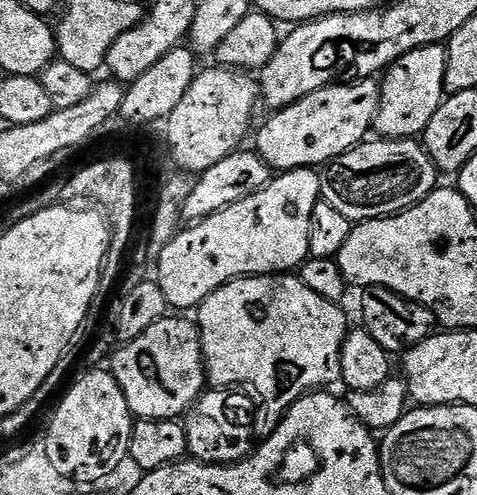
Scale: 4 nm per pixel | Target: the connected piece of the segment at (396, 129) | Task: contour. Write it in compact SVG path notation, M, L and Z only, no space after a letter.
M440 43L411 49L411 53L396 59L380 80L381 100L373 118L373 131L383 139L417 139L424 136L427 125L431 125L431 117L435 117L447 98L446 69L447 53Z

